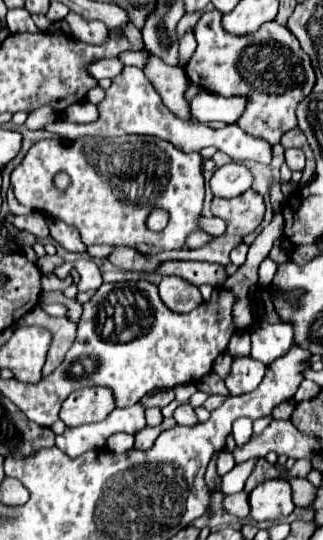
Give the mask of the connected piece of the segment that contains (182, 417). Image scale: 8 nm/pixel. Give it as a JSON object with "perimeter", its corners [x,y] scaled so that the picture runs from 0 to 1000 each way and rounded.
{"perimeter":[[[560,750],[560,754],[548,754],[542,765],[536,765],[536,772],[542,772],[542,780],[548,780],[554,787],[604,787],[604,783],[610,783],[610,772],[604,772],[591,750]]]}

